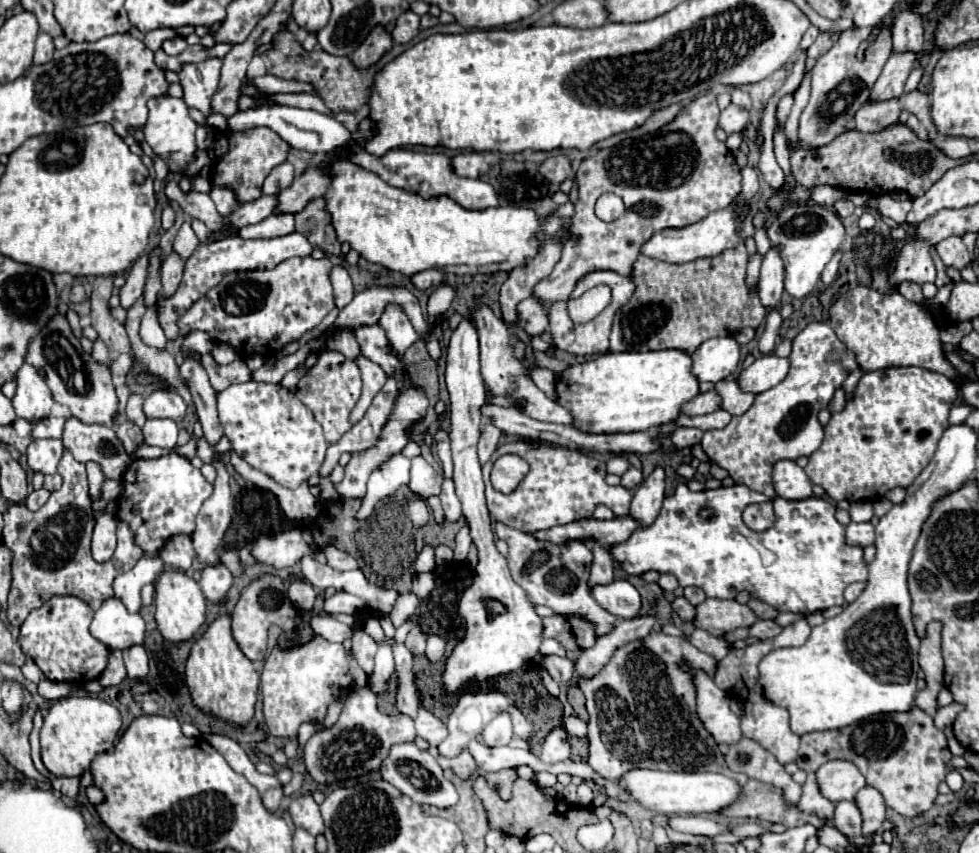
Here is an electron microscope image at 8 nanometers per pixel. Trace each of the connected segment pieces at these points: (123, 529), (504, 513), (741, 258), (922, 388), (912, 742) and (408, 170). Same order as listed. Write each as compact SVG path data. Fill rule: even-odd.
M65 449L59 461L59 475L63 477L61 489L55 491L39 511L33 513L21 503L9 505L9 509L3 513L3 543L13 553L13 585L9 591L7 619L15 627L19 627L33 609L41 607L55 595L79 597L97 611L103 601L113 597L113 579L119 573L129 571L143 555L133 541L129 525L125 525L125 521L119 521L115 555L105 563L93 561L91 535L95 527L95 517L89 501L85 463L77 461Z
M507 441L503 443L493 457L483 465L483 479L485 479L485 493L487 493L487 507L495 521L501 521L517 531L533 533L539 529L549 529L555 525L565 525L577 519L591 519L595 505L607 505L617 517L629 515L629 491L621 485L611 487L605 483L605 461L589 457L581 451L571 451L557 445L547 443L527 443L527 441ZM501 455L519 455L529 463L529 473L511 493L501 493L493 489L489 475L493 463Z
M743 241L717 257L701 257L679 265L639 255L631 275L637 293L615 315L611 351L679 349L691 355L707 339L731 337L743 327L757 329L767 309L761 305L757 291L747 289L745 271L747 251Z
M889 367L889 369L865 373L865 375L861 377L859 385L857 385L855 397L845 405L843 411L831 415L831 421L829 421L827 427L825 427L823 445L809 457L809 465L805 467L805 473L809 475L809 479L811 479L815 485L821 485L833 501L841 501L841 499L847 499L847 501L851 501L851 503L853 503L853 501L873 501L873 499L881 497L883 493L887 493L887 491L893 489L893 487L909 487L909 485L915 481L915 477L921 473L921 469L925 469L925 465L929 465L929 461L933 459L933 453L935 453L935 449L937 449L937 441L941 439L941 433L949 427L947 419L949 419L951 403L955 401L955 397L957 397L957 385L955 385L953 381L949 381L945 375L939 375L939 373L921 369L921 367Z
M913 705L911 711L905 713L887 713L881 719L861 721L845 729L803 735L797 765L805 773L815 773L831 759L851 761L863 773L867 785L883 795L887 807L905 817L915 817L917 813L931 809L939 783L955 769L949 767L951 757L947 739L943 731L935 727L933 717Z
M361 145L353 147L353 157L349 157L349 161L353 161L355 165L361 165L363 169L379 175L383 181L387 181L389 185L397 187L397 189L405 189L409 193L417 193L423 199L431 199L431 197L449 197L455 203L459 203L465 209L489 209L489 207L497 207L497 193L495 189L481 181L481 179L465 179L453 173L451 169L451 159L439 153L419 153L419 151L409 151L409 149L391 149L387 155L383 157L373 157L369 153L365 153L365 149Z

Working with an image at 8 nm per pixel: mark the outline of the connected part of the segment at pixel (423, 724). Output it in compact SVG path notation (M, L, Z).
M419 707L419 715L415 717L415 727L417 727L417 735L421 739L425 739L431 747L437 747L445 737L447 737L447 727L445 723L441 723L431 711L427 711L425 707Z

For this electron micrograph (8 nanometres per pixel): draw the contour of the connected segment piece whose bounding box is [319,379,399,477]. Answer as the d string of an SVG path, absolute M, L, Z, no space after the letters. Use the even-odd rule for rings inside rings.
M387 379L383 389L379 391L379 395L375 397L371 407L367 409L365 417L357 425L353 425L337 443L333 443L327 449L325 463L323 463L321 471L319 471L321 477L331 475L331 471L339 463L341 453L345 453L345 451L351 451L351 453L367 451L369 447L373 447L377 443L377 439L381 435L381 429L383 429L385 421L389 419L389 415L393 411L393 405L395 405L398 393L397 382L393 381L393 379Z

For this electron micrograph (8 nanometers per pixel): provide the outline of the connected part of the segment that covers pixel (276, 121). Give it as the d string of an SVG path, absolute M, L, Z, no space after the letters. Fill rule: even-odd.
M261 105L261 107L237 111L235 115L231 115L227 119L227 127L231 131L245 131L251 127L269 127L295 149L311 151L317 157L325 157L325 153L333 153L333 149L337 149L337 145L347 145L349 137L351 137L349 129L343 123L339 123L337 119L333 119L331 115L323 115L323 113L309 111L309 109L287 107L287 105Z

